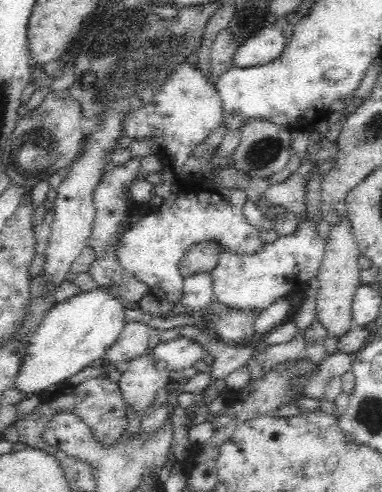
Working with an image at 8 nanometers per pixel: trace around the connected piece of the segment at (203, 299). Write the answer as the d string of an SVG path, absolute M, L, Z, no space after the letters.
M201 274L183 280L181 295L177 301L171 302L172 315L191 315L209 307L213 301L211 278L209 274Z

